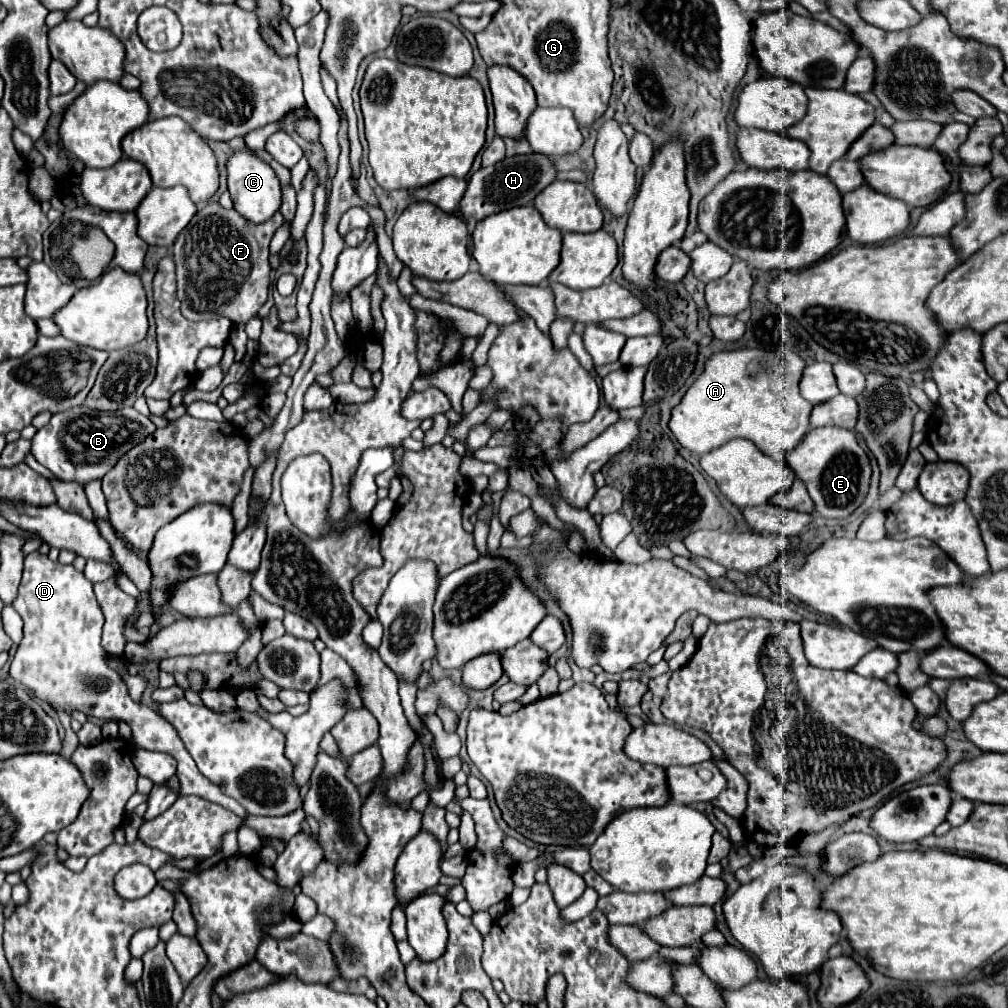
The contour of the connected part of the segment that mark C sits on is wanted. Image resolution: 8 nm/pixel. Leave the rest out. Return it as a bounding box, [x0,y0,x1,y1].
[227,149,281,223]

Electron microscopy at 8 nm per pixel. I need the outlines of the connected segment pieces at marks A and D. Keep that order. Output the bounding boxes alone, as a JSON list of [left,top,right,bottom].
[[669,349,813,459],[9,551,247,817]]

